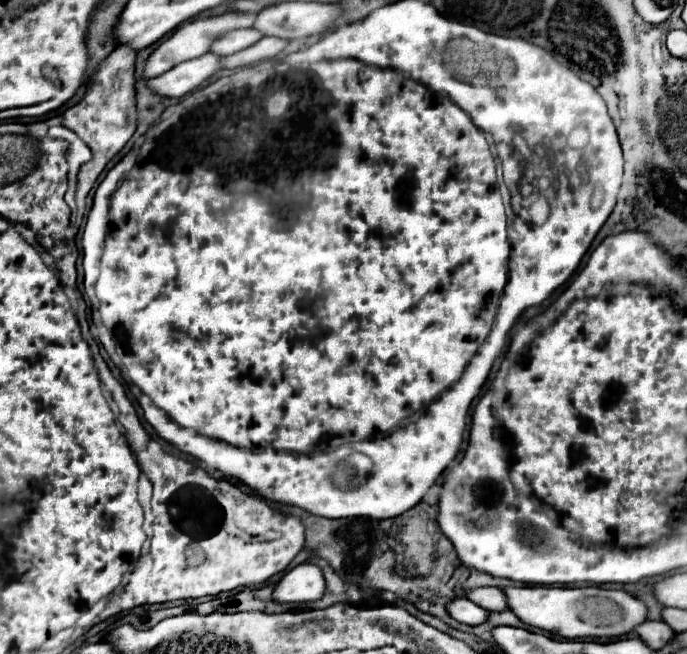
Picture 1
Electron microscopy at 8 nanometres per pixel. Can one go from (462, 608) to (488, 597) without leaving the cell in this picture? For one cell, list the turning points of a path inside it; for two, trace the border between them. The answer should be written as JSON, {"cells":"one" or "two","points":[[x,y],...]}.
{"cells":"two","points":[[466,597],[469,600],[475,601],[475,604],[482,606],[484,609],[487,609],[492,613]]}

